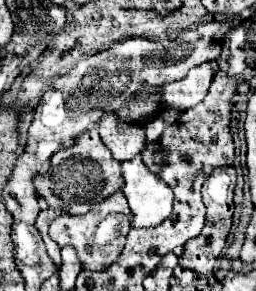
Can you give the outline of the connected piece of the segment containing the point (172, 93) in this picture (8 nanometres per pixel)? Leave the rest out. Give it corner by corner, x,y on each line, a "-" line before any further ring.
200,64
200,66
192,68
182,80
162,84
162,88
150,88
148,84
142,84
138,94
154,94
154,96
162,94
158,112
162,112
164,108
176,108
176,110
184,112
184,110
196,106
206,96
210,82
212,82
210,66

